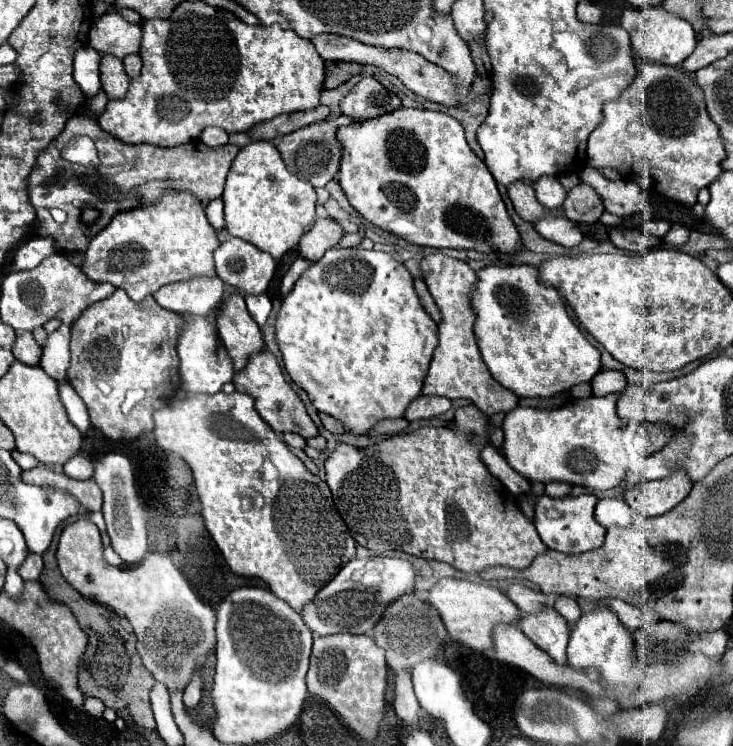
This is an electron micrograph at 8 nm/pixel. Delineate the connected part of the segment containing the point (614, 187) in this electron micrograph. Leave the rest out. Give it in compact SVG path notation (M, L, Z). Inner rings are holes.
M585 167L581 171L581 179L585 183L593 185L593 189L597 189L597 193L603 199L605 209L613 215L627 217L627 215L635 215L645 209L643 191L639 189L639 185L635 185L631 181L623 181L623 179L609 181L593 167Z

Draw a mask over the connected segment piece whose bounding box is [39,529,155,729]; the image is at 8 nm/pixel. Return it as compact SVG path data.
M61 529L55 531L55 537L53 537L49 549L43 553L45 569L39 577L39 581L53 601L63 603L73 611L79 627L87 633L87 639L89 639L87 651L83 653L81 663L79 663L79 689L85 697L101 699L105 703L105 707L111 707L115 711L129 711L137 725L141 725L145 729L155 729L155 719L153 719L153 711L151 711L151 703L149 703L149 691L151 691L155 679L153 679L153 675L149 675L141 657L137 655L135 631L133 631L129 619L113 613L113 609L101 605L99 601L93 601L93 599L81 595L77 589L73 589L65 581L65 577L61 575L57 561L55 561L59 531Z

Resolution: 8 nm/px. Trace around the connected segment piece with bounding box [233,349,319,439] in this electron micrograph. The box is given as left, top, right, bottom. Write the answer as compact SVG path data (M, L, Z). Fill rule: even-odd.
M261 351L249 357L247 365L235 373L233 377L233 385L239 393L251 395L255 399L255 409L261 415L261 419L275 431L275 433L297 433L305 439L319 435L317 425L313 423L313 419L309 417L303 401L299 399L299 395L291 389L291 385L285 381L285 375L275 359L275 355L271 351Z

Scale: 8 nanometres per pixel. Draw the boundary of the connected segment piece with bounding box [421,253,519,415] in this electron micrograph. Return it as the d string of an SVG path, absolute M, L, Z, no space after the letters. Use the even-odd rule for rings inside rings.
M431 253L421 261L421 275L423 281L427 283L431 297L435 299L441 311L441 323L437 323L439 345L433 353L433 361L423 383L423 393L441 395L447 399L469 399L485 415L495 415L501 411L507 413L515 409L519 397L507 391L505 387L501 387L497 381L493 381L475 343L475 335L473 335L475 313L473 313L471 295L477 285L477 273L465 261L447 257L443 253ZM505 395L507 395L507 403L505 403Z

